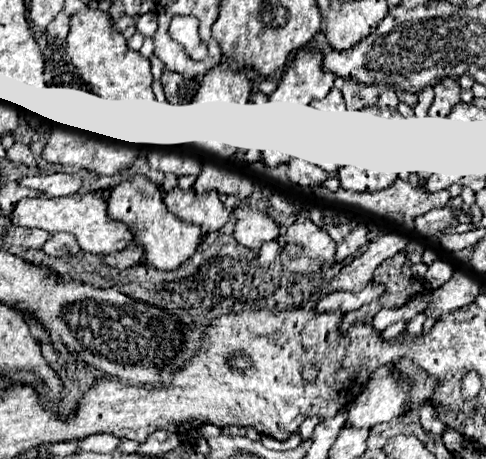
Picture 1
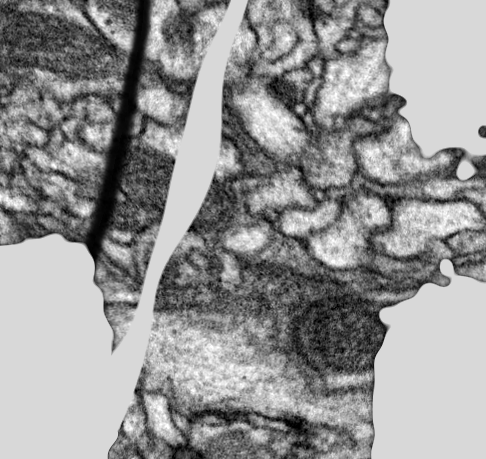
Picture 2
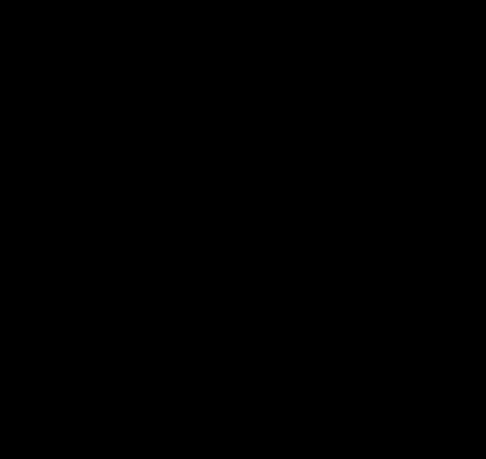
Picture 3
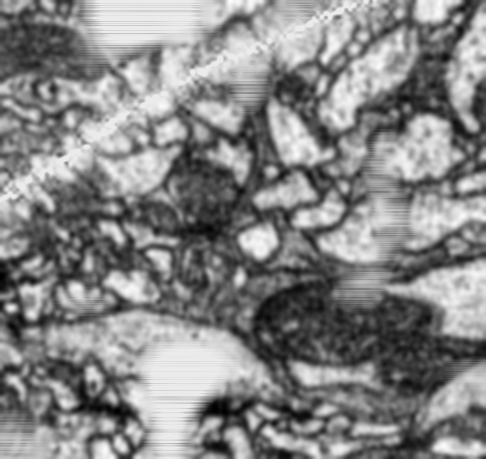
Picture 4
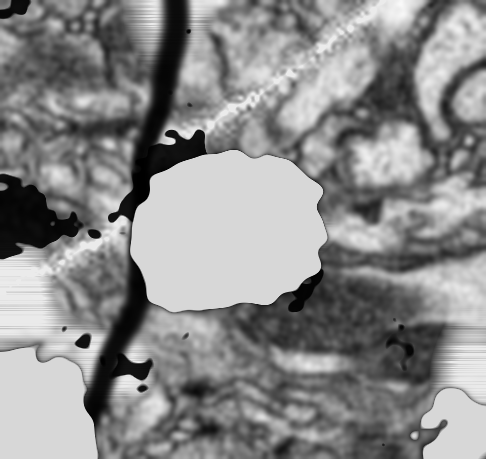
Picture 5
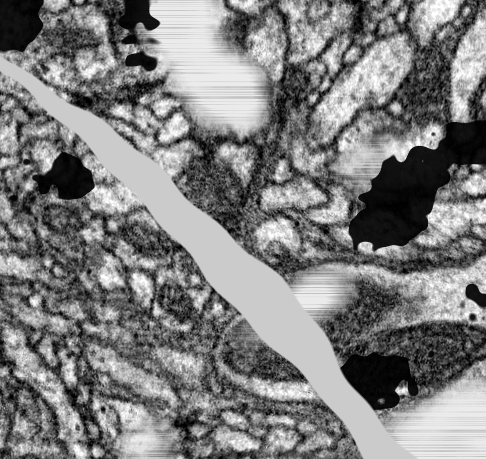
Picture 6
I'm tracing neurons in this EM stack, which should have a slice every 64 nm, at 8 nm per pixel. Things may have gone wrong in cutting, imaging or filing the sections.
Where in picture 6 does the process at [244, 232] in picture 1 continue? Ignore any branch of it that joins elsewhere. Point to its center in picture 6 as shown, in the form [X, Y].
[280, 239]

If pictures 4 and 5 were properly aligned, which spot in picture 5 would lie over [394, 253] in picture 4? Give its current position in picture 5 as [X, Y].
[398, 241]

